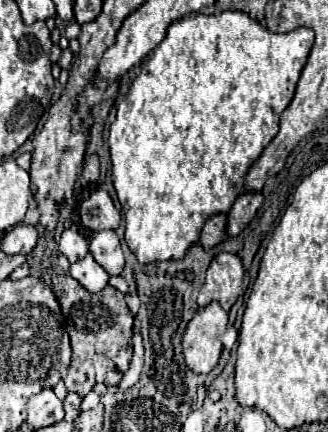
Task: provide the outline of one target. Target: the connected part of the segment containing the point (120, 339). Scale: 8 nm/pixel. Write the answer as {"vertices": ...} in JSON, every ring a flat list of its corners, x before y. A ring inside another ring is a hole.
{"vertices":[[69,274,53,276,51,286,57,294,57,300,63,308,63,316,67,318,67,332,71,336,73,360,69,366,69,374,65,378,65,386,79,396,87,396,95,384,115,386,123,378,129,368,133,344,131,344,131,328,133,316,127,310,125,294,107,286,97,294,87,292,75,278]]}

